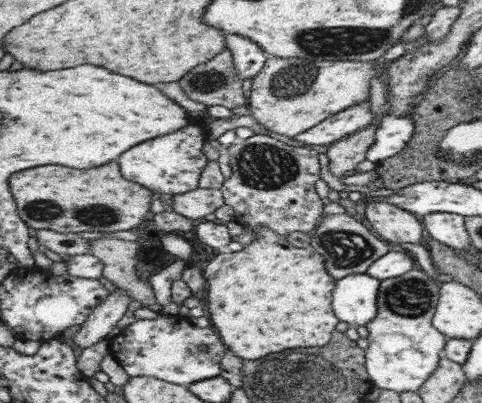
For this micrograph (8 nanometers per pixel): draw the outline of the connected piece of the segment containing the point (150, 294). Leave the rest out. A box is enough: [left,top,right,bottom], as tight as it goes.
[90,233,158,305]

